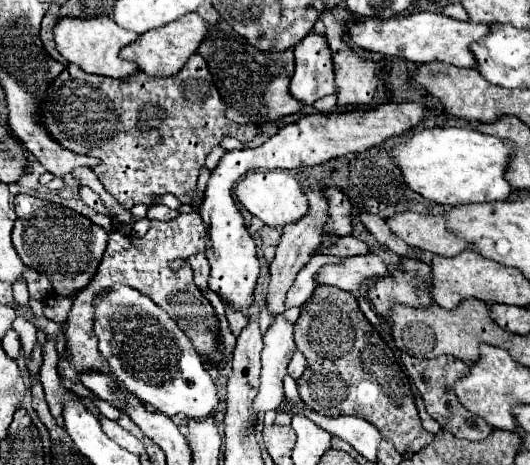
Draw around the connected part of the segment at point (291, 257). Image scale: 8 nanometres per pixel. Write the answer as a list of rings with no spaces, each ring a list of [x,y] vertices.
[[[320,183],[310,187],[306,191],[306,197],[310,201],[310,215],[306,215],[306,219],[300,219],[298,223],[290,225],[290,227],[284,227],[282,239],[276,247],[276,257],[270,265],[272,279],[270,279],[270,289],[268,289],[268,299],[266,301],[268,301],[268,309],[270,309],[272,315],[278,315],[286,309],[284,299],[286,299],[286,293],[288,293],[290,285],[294,283],[298,271],[308,263],[310,251],[322,241],[322,235],[324,235],[324,225],[326,225],[326,219],[328,219],[328,199],[324,195],[324,187]]]

